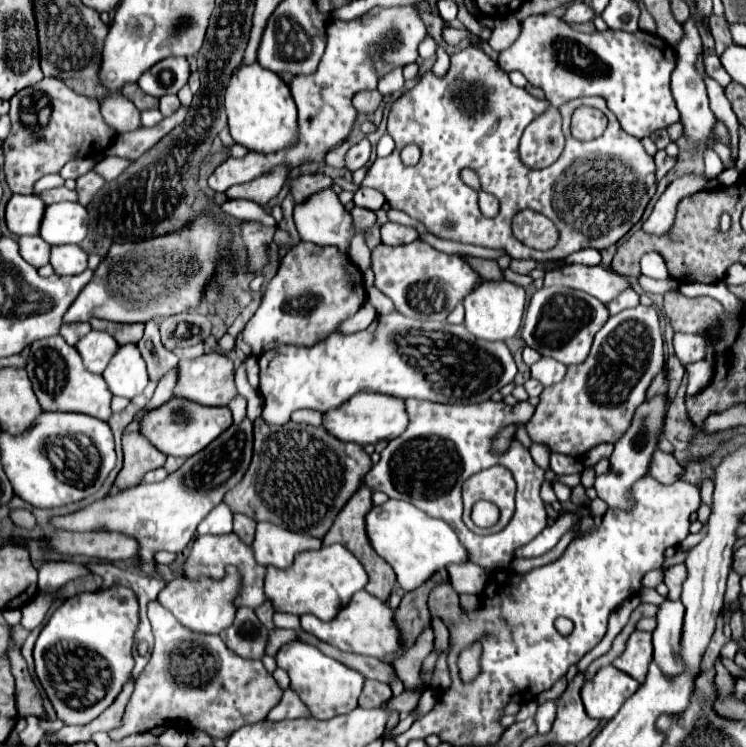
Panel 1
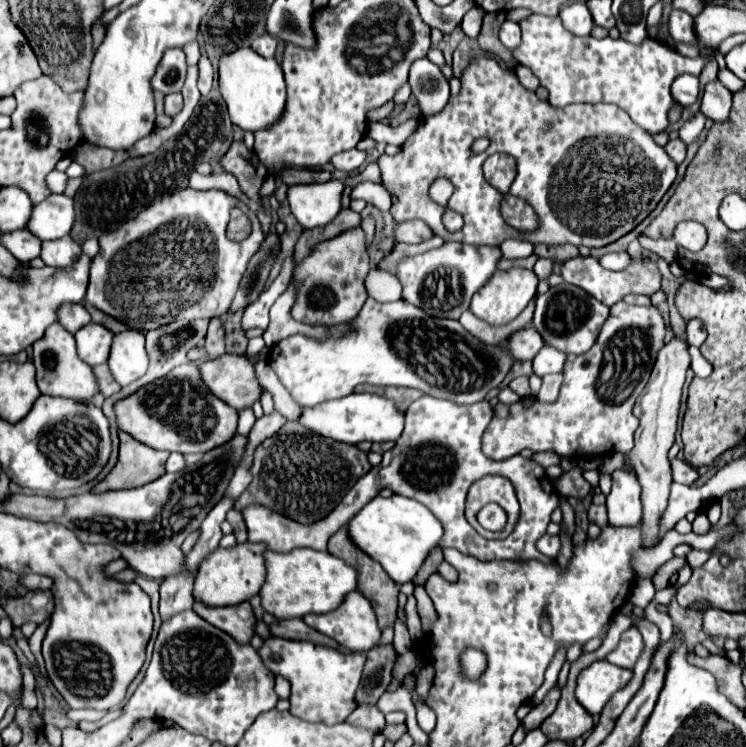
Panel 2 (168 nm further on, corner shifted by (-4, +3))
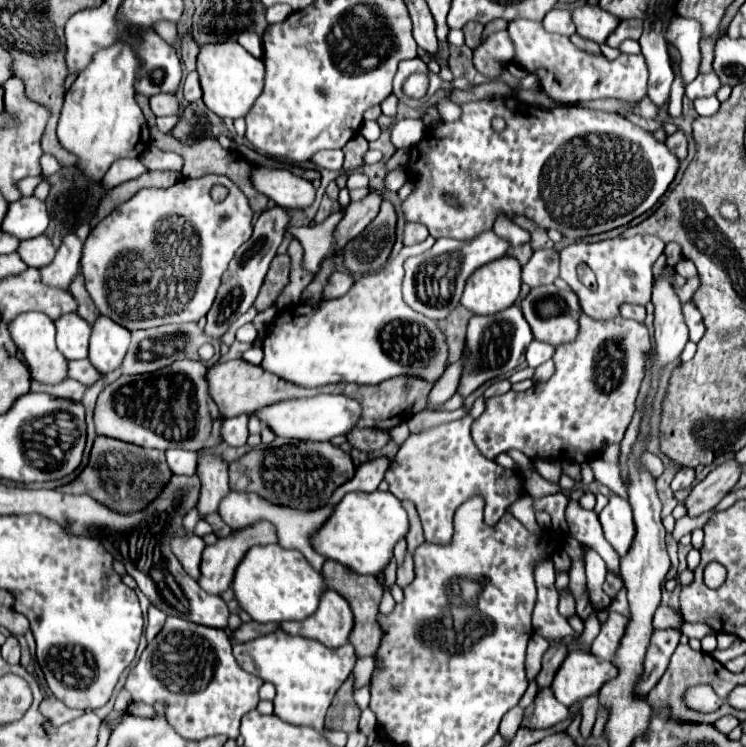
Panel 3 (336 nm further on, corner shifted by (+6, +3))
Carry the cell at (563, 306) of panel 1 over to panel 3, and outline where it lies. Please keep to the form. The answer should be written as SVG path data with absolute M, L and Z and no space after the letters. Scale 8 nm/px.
M538 286L528 292L528 296L520 302L520 308L536 340L558 346L578 336L578 318L582 310L578 304L578 296L574 292L564 292L564 290L558 290L556 286Z

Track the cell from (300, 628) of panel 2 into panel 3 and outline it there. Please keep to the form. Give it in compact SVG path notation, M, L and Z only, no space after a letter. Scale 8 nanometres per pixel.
M246 622L246 624L240 624L240 628L236 628L232 632L232 640L234 642L248 642L248 640L254 640L262 634L268 634L270 630L276 630L278 624L260 624L260 622Z

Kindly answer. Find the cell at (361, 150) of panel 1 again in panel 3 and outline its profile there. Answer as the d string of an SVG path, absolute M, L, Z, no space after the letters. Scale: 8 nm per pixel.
M320 150L312 156L312 162L318 168L328 168L328 170L342 170L342 160L344 160L342 150Z

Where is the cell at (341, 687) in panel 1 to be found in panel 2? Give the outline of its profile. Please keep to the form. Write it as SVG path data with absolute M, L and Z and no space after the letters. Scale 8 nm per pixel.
M272 636L264 640L264 646L258 650L258 654L262 656L266 668L290 680L290 712L294 716L300 716L308 722L338 724L356 710L356 688L360 684L362 668L366 662L364 652L340 652L312 642L296 642Z

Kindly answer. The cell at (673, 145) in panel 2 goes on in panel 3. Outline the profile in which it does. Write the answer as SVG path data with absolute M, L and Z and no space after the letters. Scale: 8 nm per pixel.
M682 130L674 132L672 136L668 136L668 138L666 138L666 146L668 146L680 160L684 160L684 158L688 156L688 140L686 140L686 134L684 134Z

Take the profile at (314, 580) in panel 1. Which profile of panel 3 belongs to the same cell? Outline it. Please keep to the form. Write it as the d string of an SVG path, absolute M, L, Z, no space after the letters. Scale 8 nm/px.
M278 544L254 546L246 552L232 580L234 596L244 612L256 622L304 620L316 608L320 594L326 590L322 574L316 572L298 550L284 550Z

